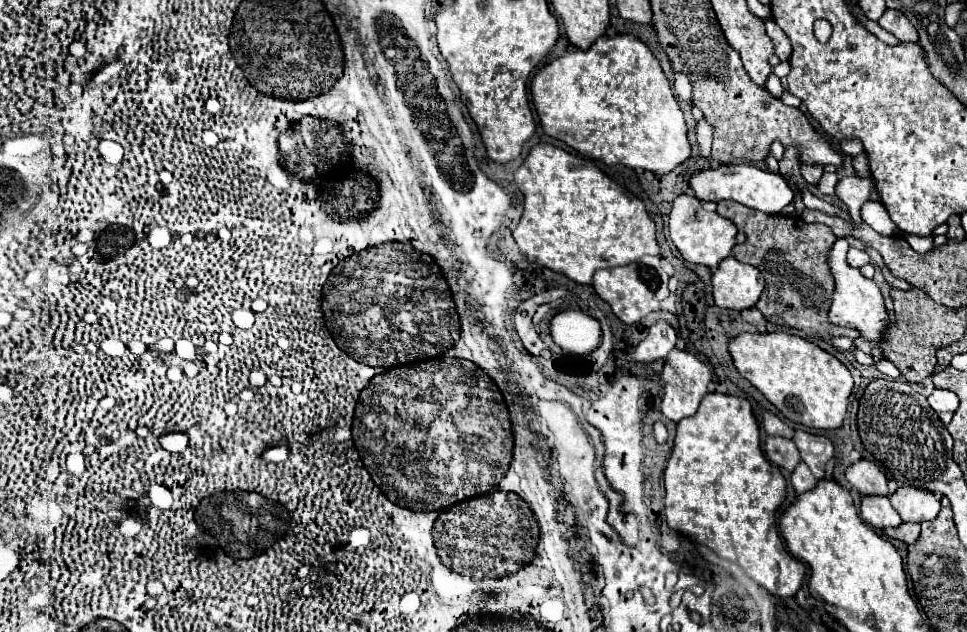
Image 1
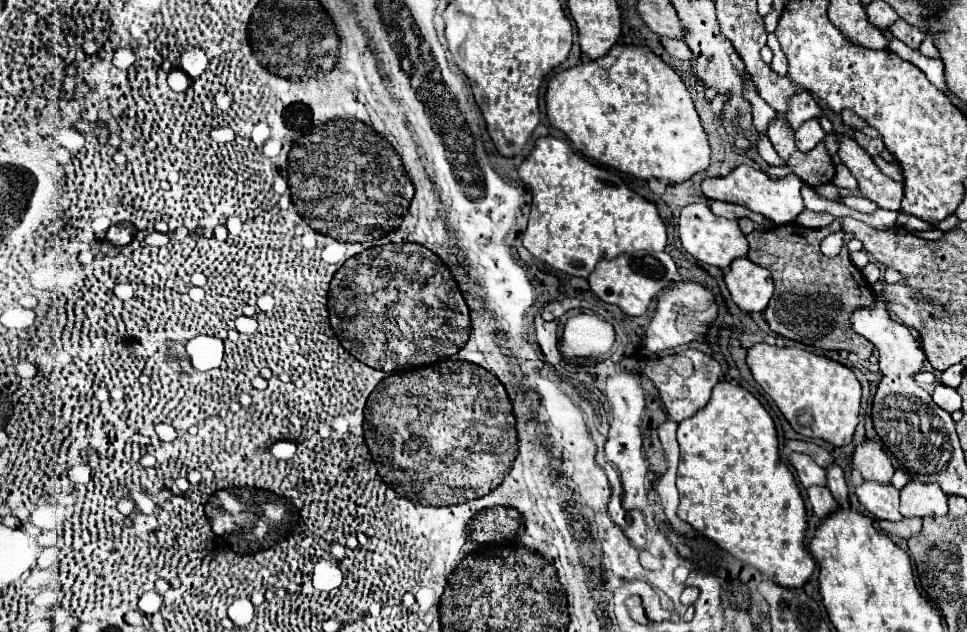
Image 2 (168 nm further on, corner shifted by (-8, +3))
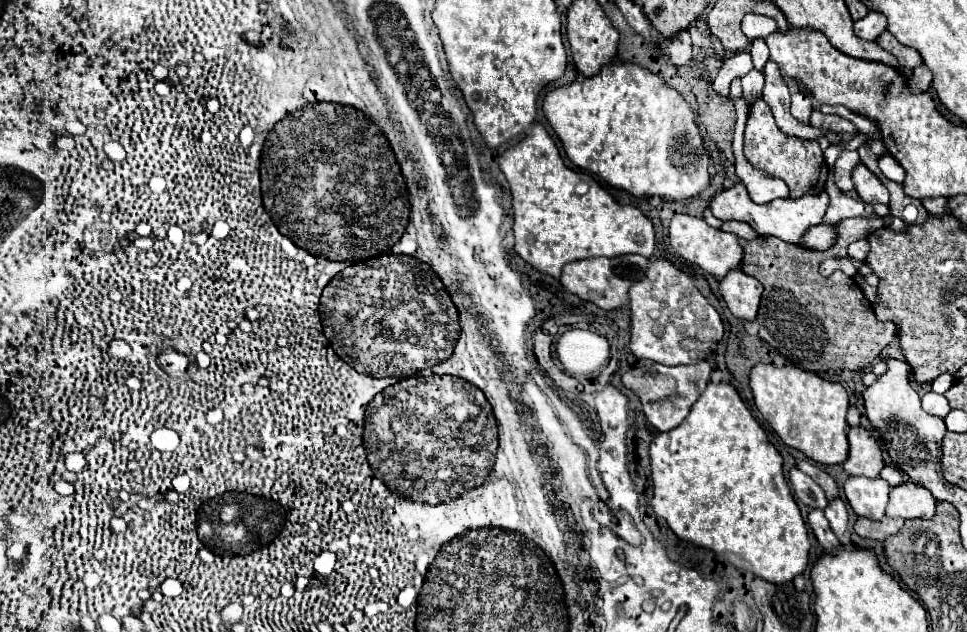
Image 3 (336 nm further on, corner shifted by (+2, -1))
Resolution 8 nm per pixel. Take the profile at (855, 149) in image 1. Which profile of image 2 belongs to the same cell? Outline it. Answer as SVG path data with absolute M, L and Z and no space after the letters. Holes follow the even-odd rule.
M845 108L845 110L841 112L841 116L843 116L843 122L845 122L849 128L853 128L853 130L861 130L861 132L865 132L865 134L871 136L871 138L877 138L877 136L879 136L879 132L877 132L873 126L869 126L861 116L857 116L853 110Z

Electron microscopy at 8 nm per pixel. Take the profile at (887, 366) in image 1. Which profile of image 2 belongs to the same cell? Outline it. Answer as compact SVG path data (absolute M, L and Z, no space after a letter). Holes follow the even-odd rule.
M920 371L914 376L916 383L924 388L929 394L932 394L937 387L937 384L940 384L936 380L934 372L923 372Z

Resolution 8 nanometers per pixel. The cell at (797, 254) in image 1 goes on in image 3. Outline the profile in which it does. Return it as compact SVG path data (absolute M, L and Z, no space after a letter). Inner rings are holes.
M847 218L835 224L837 228L837 240L829 250L811 250L803 246L787 244L785 240L773 238L773 236L757 236L755 240L741 240L743 248L743 262L741 270L749 276L755 276L763 284L763 300L759 306L757 322L759 322L759 336L769 342L775 350L779 350L783 356L793 360L803 370L825 374L829 370L865 370L869 368L881 354L881 350L893 340L895 336L895 324L893 322L879 322L873 314L871 302L865 298L863 290L857 286L857 282L843 272L833 272L829 278L823 278L819 274L819 264L825 258L837 258L847 256L847 246L855 240L867 238L869 232L875 232L883 226L881 218Z

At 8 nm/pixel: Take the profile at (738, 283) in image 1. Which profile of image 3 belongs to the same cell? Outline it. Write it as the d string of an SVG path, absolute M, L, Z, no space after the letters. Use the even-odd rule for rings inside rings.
M735 268L729 270L727 276L719 282L719 292L735 318L755 320L763 294L759 280L743 274L741 268Z

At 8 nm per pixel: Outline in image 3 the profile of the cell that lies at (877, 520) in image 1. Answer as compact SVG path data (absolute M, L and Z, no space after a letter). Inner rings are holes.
M851 476L845 486L845 496L857 516L881 520L889 500L891 486L883 478L855 478Z

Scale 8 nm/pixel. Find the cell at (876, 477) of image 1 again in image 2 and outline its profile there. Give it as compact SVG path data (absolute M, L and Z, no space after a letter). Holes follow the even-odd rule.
M865 440L863 444L859 444L855 448L851 464L855 470L861 472L861 476L865 480L873 480L873 482L881 482L881 484L891 482L893 472L895 472L887 452L881 448L881 444L877 444L873 440Z

